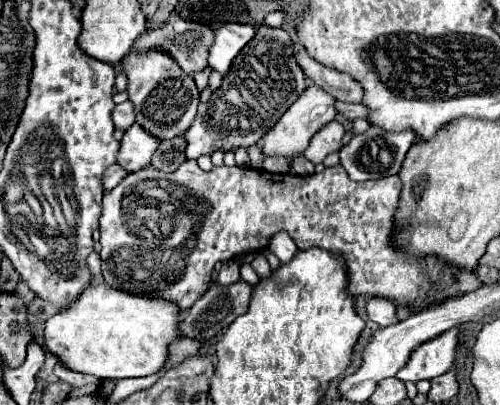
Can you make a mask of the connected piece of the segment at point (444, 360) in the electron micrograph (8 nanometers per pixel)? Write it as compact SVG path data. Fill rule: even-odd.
M449 329L443 335L419 345L411 353L411 361L405 363L397 371L397 379L401 381L421 381L421 379L433 379L435 375L443 375L453 367L455 361L455 347L457 347L459 331Z

